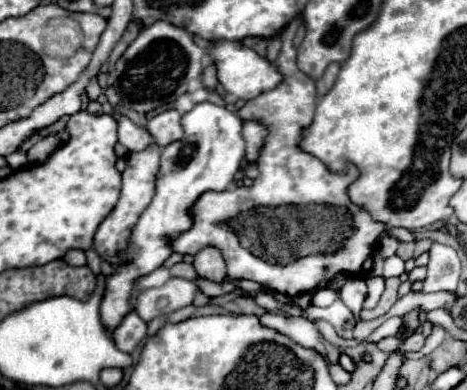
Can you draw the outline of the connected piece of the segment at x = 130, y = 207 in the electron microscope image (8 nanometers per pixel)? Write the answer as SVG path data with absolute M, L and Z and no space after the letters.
M153 144L143 152L133 152L127 158L127 170L123 172L123 188L121 188L121 196L117 206L111 210L111 214L101 222L101 226L95 232L95 240L93 240L93 248L99 252L101 258L109 260L111 264L119 264L117 252L125 248L127 238L131 234L131 228L137 224L137 218L141 216L141 212L147 208L147 204L151 202L153 194L155 194L155 172L159 168L159 146Z

